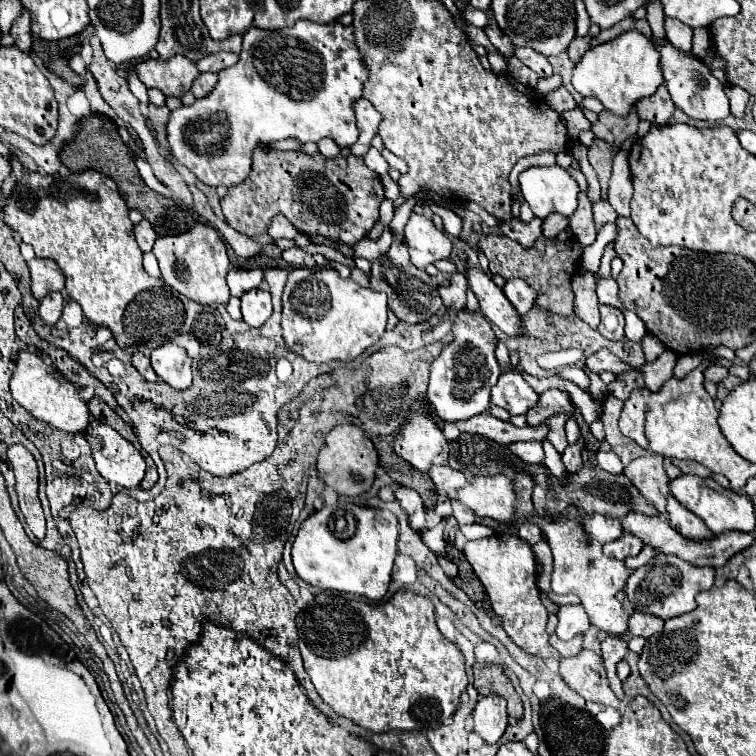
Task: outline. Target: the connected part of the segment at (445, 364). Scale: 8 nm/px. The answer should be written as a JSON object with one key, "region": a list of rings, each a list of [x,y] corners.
{"region":[[[467,308],[459,310],[453,320],[451,332],[453,340],[431,364],[427,388],[429,404],[435,408],[441,422],[459,422],[487,412],[491,386],[497,384],[497,378],[501,374],[495,358],[497,336],[481,312],[473,312]]]}

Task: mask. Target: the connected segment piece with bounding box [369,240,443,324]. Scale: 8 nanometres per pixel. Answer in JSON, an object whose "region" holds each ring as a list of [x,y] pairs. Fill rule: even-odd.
{"region":[[[393,240],[389,252],[371,262],[369,280],[371,280],[373,290],[385,292],[389,296],[389,308],[395,312],[395,316],[399,320],[403,320],[407,324],[417,324],[417,322],[429,320],[443,306],[441,296],[437,294],[437,288],[431,288],[429,274],[411,264],[407,244],[403,240]]]}

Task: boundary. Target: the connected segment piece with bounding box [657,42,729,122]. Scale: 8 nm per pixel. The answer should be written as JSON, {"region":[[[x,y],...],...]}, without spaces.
{"region":[[[663,44],[657,46],[661,54],[661,70],[665,76],[665,86],[669,88],[669,94],[687,116],[697,118],[697,120],[707,120],[707,122],[719,122],[729,116],[729,100],[725,96],[723,84],[711,76],[711,70],[697,58],[693,58],[689,52],[681,52],[673,48],[673,44]]]}

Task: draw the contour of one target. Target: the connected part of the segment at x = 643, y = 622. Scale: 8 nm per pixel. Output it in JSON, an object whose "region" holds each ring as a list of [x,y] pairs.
{"region":[[[633,612],[629,618],[629,636],[643,636],[649,638],[655,632],[663,630],[663,620],[657,616],[649,616],[649,614],[641,614],[641,612]]]}

